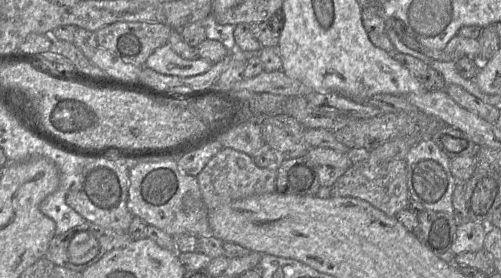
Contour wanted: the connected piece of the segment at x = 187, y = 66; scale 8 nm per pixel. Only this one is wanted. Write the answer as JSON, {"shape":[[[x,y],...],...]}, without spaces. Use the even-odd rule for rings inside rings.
{"shape":[[[166,43],[148,57],[144,66],[162,75],[191,77],[207,72],[212,64],[201,58],[183,59]]]}

